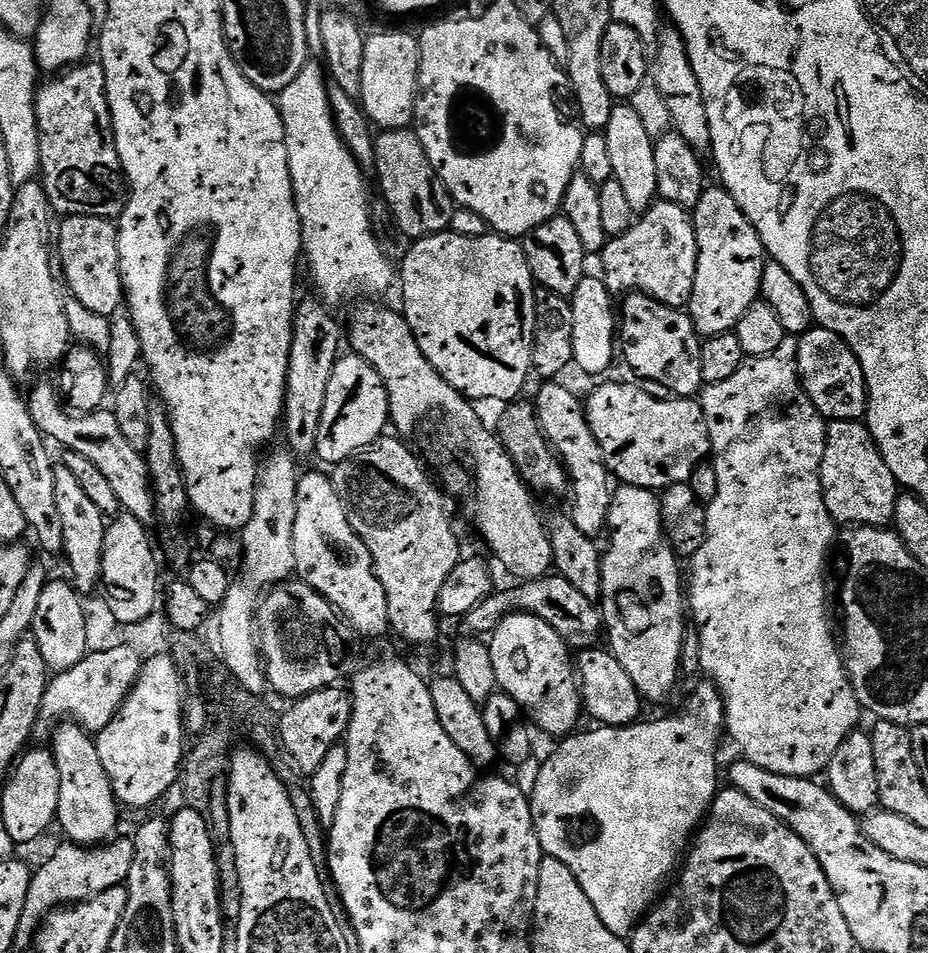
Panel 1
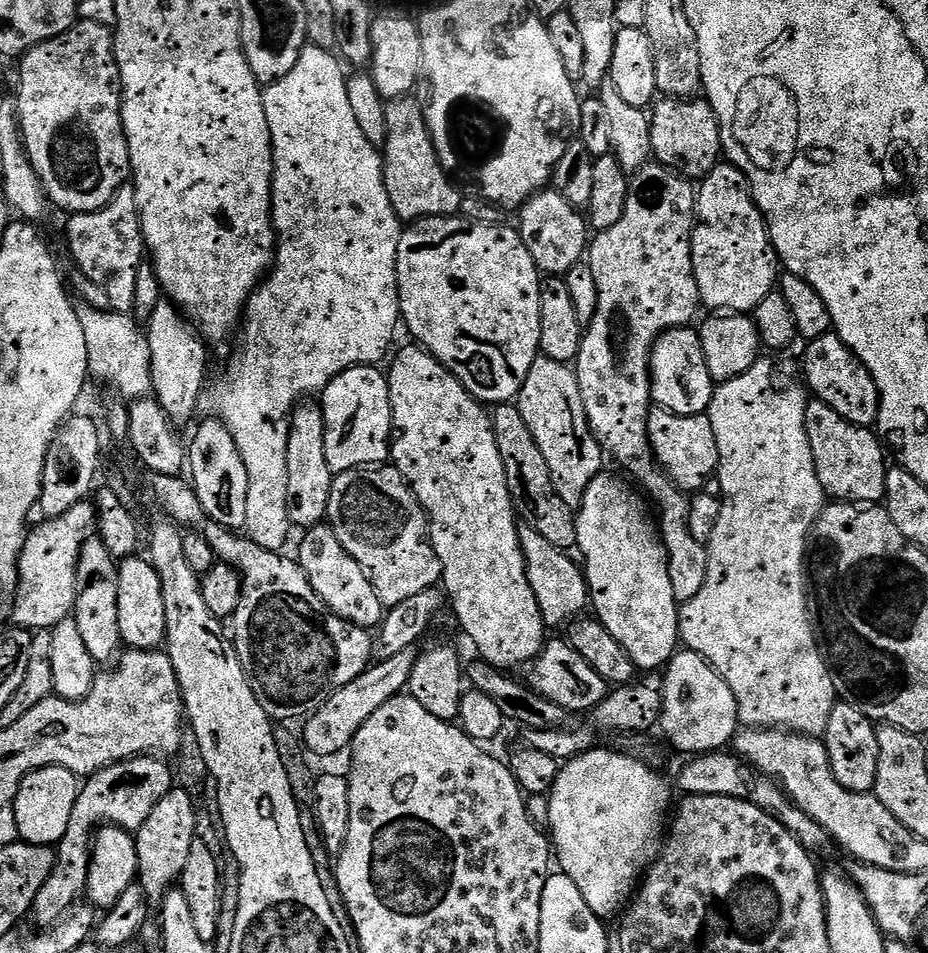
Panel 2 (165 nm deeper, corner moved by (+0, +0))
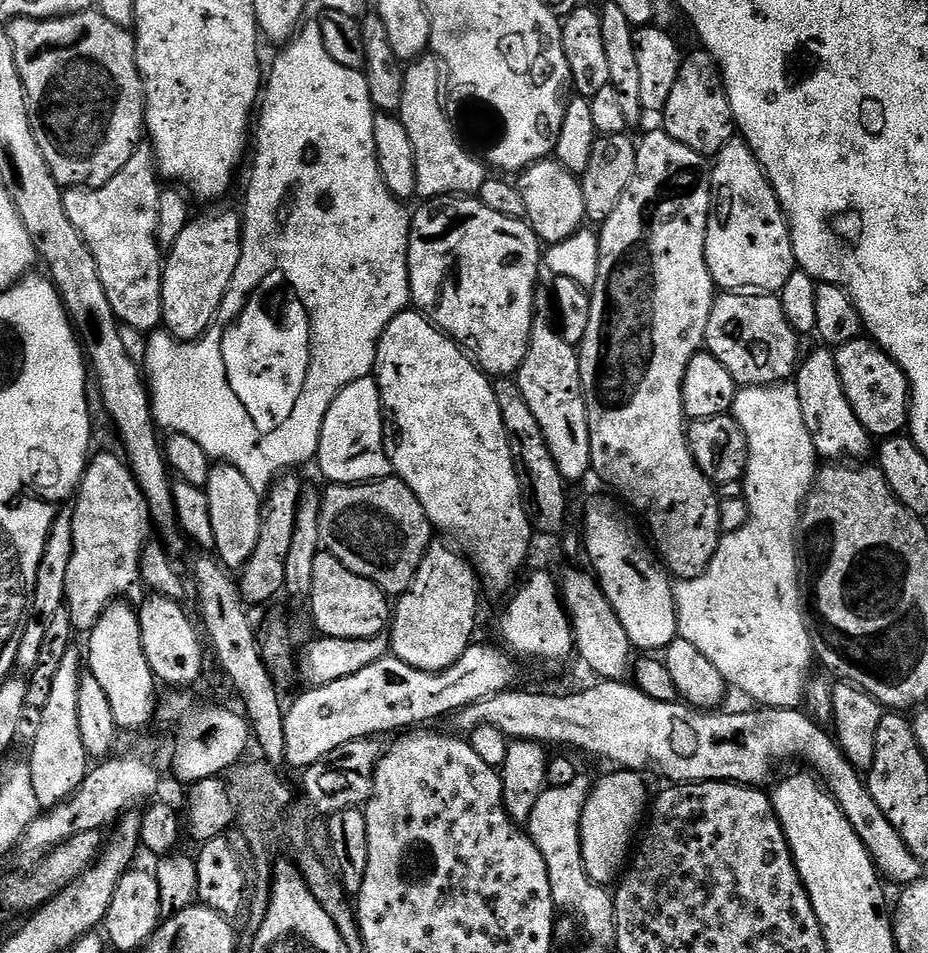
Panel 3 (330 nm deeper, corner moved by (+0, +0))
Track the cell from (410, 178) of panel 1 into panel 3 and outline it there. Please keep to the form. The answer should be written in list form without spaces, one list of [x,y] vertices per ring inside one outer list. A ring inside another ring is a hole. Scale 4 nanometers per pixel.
[[[435,55],[413,60],[404,68],[398,118],[413,147],[417,197],[431,202],[437,198],[472,198],[479,193],[486,179],[486,168],[472,157],[475,155],[460,139],[448,118],[442,99],[442,65]]]

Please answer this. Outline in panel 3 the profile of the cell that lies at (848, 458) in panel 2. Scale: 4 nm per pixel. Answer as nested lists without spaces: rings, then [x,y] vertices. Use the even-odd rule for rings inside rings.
[[[816,346],[816,349],[808,357],[799,361],[794,373],[794,383],[798,390],[798,406],[802,406],[802,422],[806,422],[806,430],[814,442],[814,450],[817,457],[824,462],[860,462],[864,455],[874,448],[873,437],[858,422],[850,402],[845,398],[842,390],[842,382],[838,378],[835,355],[827,347]]]

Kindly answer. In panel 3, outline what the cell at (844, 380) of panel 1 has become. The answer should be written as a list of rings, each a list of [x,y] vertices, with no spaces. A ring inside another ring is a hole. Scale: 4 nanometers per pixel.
[[[868,338],[846,342],[835,349],[834,355],[844,396],[869,436],[901,435],[910,424],[910,382],[904,376],[903,367],[879,343]]]

